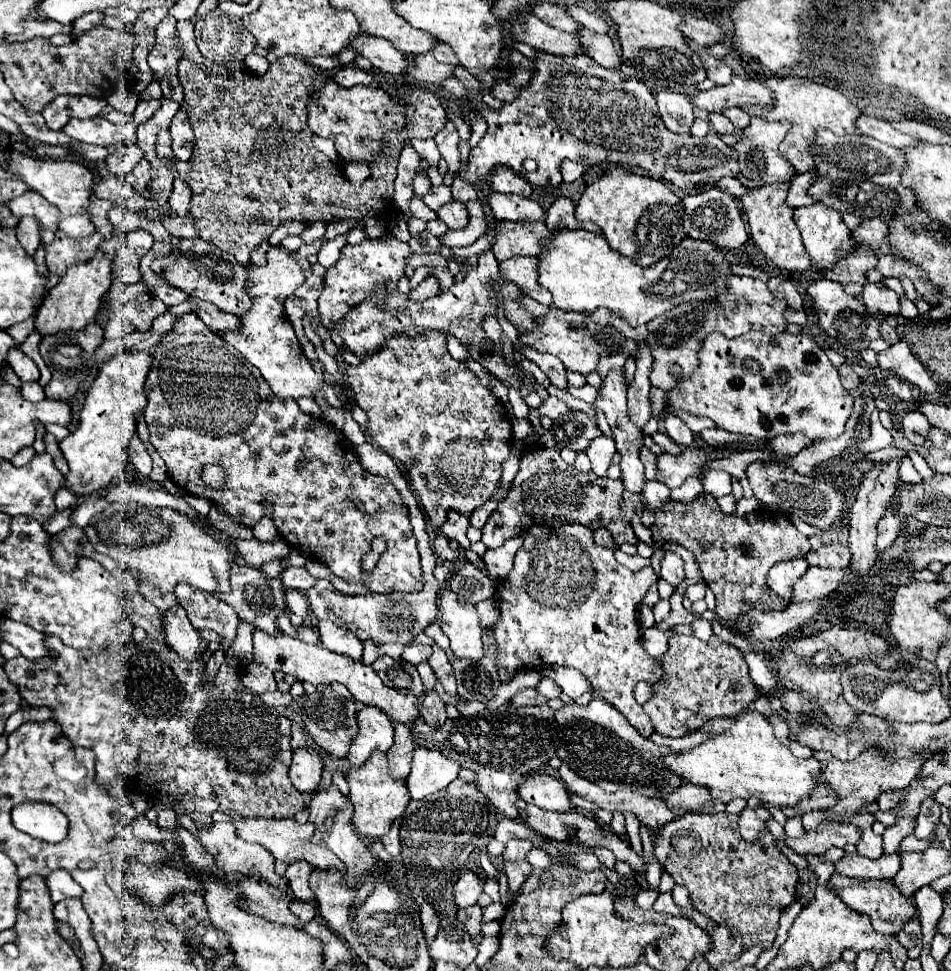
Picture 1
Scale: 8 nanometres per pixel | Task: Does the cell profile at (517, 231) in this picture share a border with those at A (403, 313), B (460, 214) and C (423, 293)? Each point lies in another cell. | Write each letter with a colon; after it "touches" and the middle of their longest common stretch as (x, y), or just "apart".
A: touches (494, 255)
B: apart
C: apart

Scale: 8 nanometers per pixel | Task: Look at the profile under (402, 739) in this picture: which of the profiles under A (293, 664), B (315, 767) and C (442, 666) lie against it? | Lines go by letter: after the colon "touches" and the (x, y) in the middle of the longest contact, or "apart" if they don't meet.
A: touches (403, 724)
B: apart
C: apart

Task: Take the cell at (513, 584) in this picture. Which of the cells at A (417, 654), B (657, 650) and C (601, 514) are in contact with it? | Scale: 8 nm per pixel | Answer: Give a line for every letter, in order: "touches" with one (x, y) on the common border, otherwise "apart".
A: apart
B: touches (644, 648)
C: touches (558, 525)

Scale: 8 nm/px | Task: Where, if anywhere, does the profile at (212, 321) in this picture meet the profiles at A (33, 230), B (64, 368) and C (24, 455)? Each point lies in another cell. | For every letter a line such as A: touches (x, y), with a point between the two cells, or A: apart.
A: apart
B: apart
C: apart

